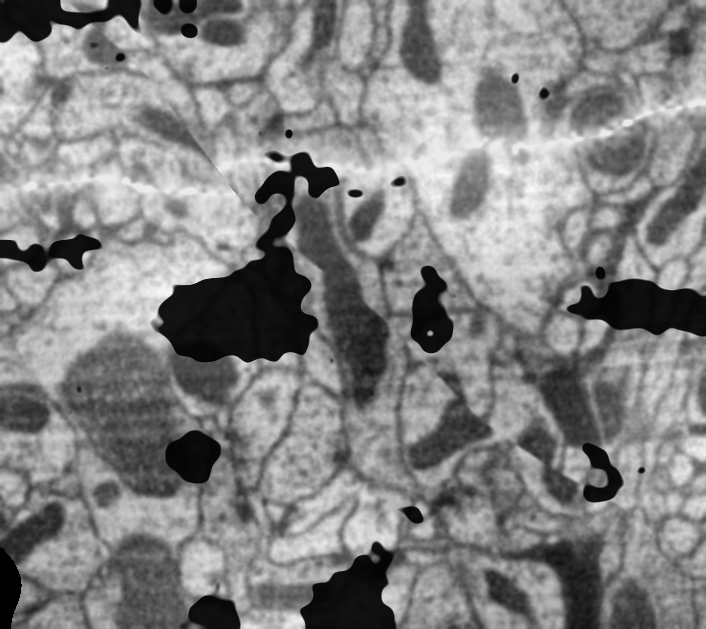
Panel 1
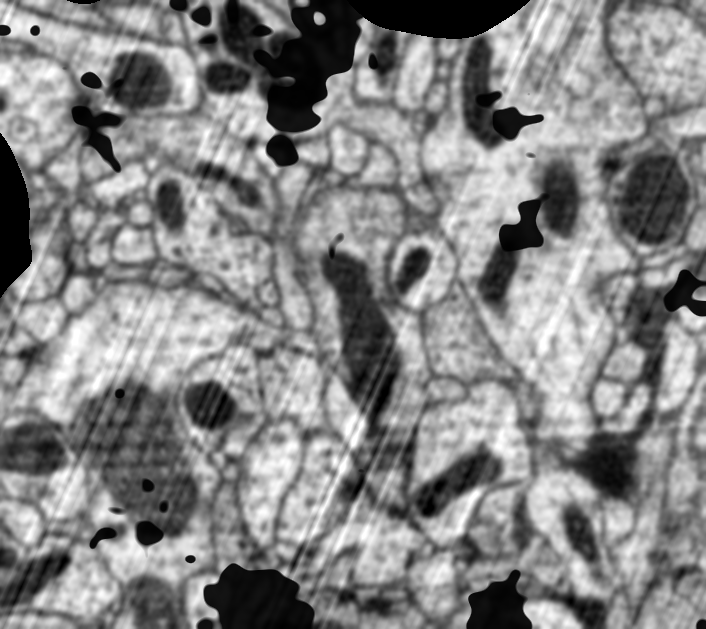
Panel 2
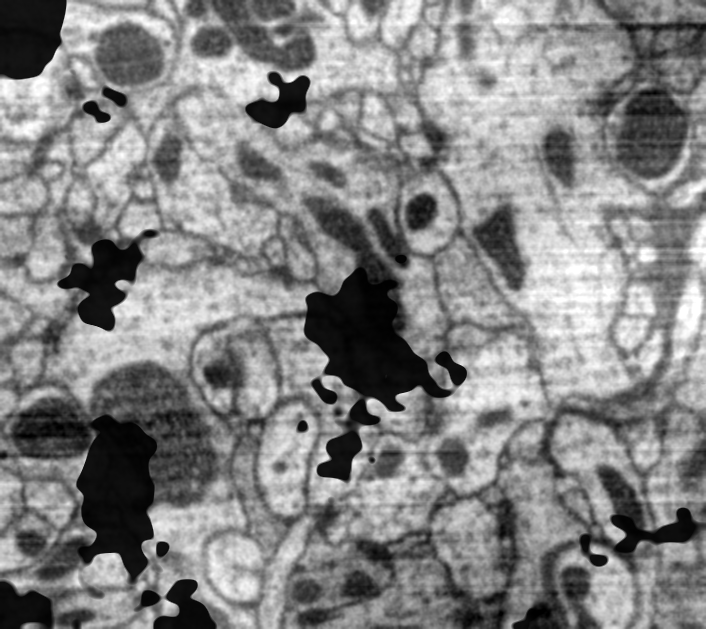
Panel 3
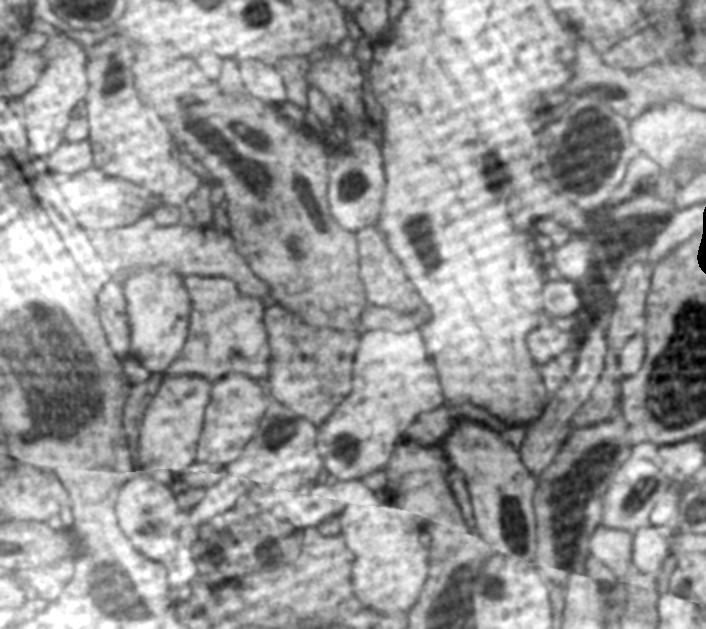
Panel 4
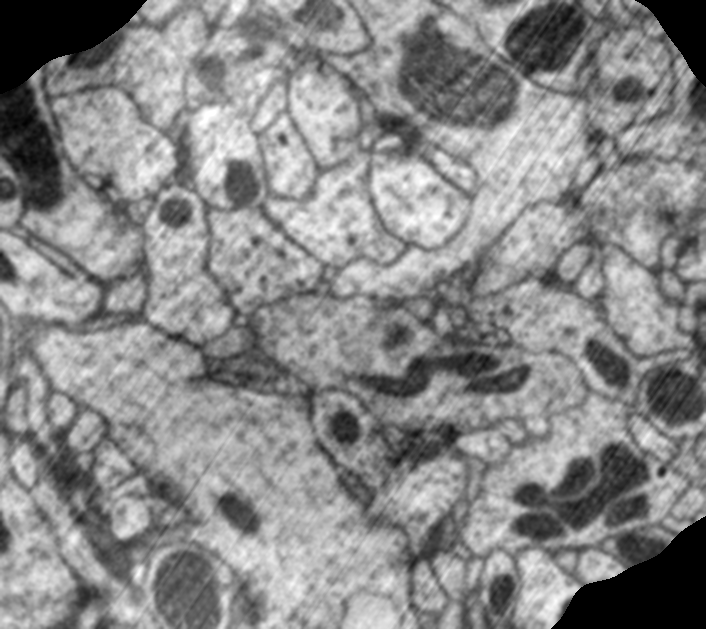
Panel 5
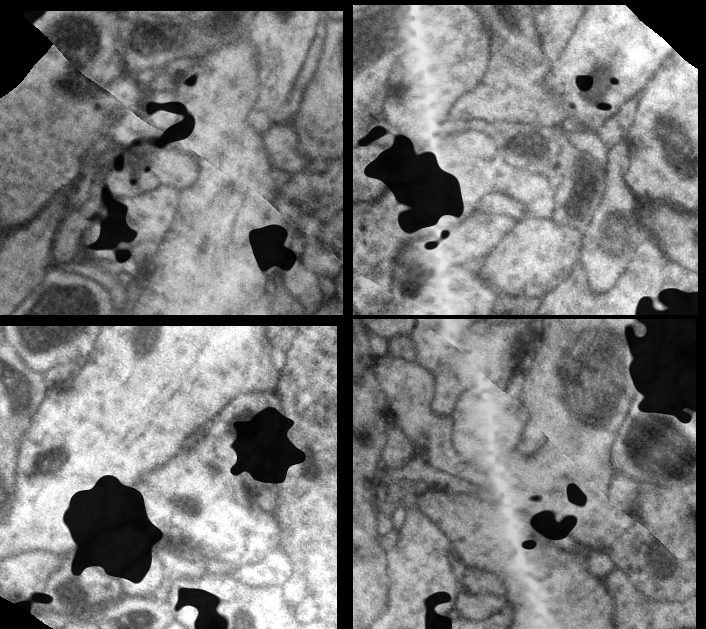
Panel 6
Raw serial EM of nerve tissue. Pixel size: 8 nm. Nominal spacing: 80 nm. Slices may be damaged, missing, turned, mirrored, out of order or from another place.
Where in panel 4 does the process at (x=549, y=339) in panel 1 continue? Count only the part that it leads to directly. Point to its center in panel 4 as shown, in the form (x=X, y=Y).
(x=545, y=343)

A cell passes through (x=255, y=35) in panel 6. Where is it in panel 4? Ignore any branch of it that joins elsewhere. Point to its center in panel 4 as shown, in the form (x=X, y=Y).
(x=503, y=491)

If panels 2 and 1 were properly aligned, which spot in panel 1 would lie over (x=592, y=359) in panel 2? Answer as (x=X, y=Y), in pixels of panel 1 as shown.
(x=554, y=295)

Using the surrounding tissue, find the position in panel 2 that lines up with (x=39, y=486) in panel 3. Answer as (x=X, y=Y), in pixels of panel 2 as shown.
(x=14, y=502)

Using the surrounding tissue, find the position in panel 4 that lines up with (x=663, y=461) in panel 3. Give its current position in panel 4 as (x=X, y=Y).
(x=550, y=474)

